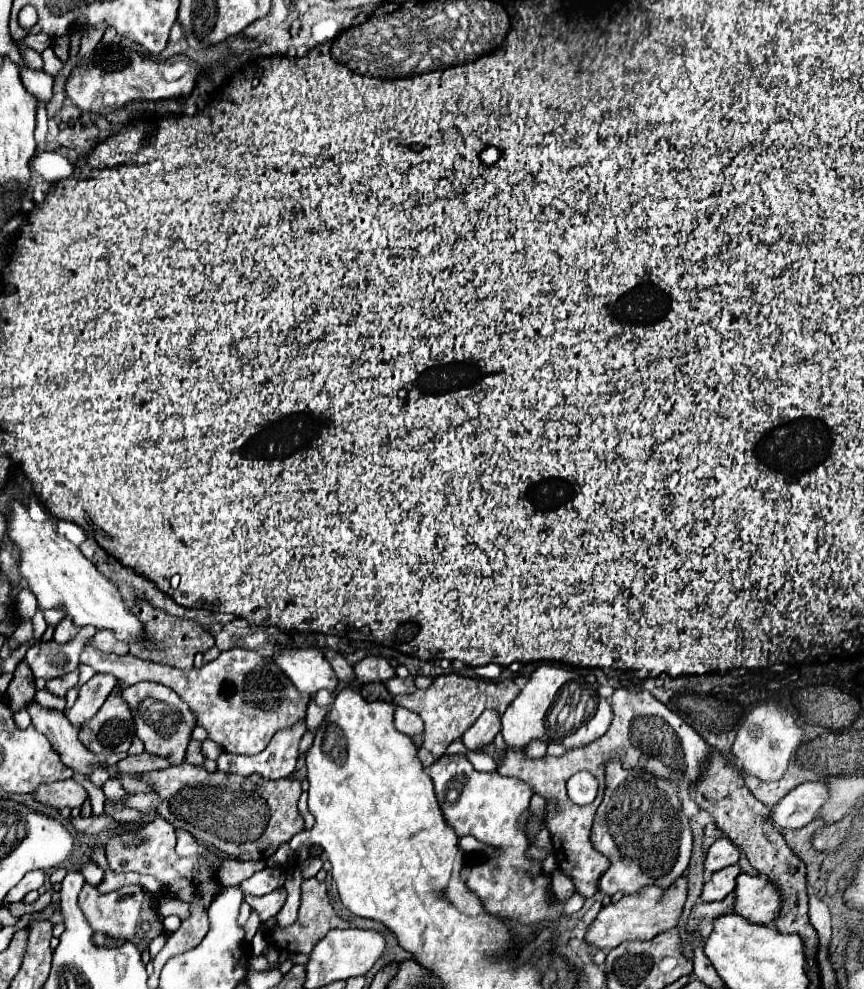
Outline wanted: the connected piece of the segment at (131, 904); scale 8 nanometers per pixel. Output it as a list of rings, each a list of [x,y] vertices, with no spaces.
[[[84,882],[84,888],[80,892],[80,908],[84,912],[84,916],[88,918],[90,926],[94,932],[104,932],[112,938],[122,936],[126,940],[130,940],[136,934],[136,928],[140,926],[140,908],[142,908],[142,898],[144,898],[144,890],[142,886],[122,886],[114,892],[108,894],[100,894],[96,886],[90,886]]]

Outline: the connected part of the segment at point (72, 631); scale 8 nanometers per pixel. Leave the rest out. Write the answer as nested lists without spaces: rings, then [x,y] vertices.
[[[64,618],[64,620],[58,624],[56,632],[54,632],[54,642],[58,642],[58,644],[70,642],[70,640],[78,634],[78,630],[80,630],[80,628],[76,628],[68,618]]]

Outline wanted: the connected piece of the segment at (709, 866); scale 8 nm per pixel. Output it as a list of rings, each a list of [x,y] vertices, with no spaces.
[[[720,838],[714,842],[704,860],[704,872],[716,872],[726,866],[736,864],[740,858],[740,850],[730,842],[730,838]]]

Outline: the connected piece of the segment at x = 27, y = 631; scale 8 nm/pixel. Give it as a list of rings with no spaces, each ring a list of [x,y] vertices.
[[[22,620],[10,636],[10,654],[16,650],[18,646],[27,641],[33,640],[33,624],[31,620]]]

